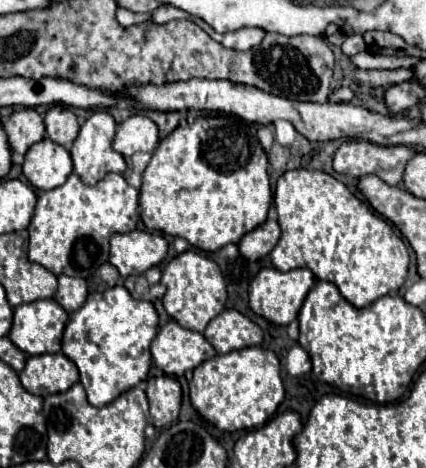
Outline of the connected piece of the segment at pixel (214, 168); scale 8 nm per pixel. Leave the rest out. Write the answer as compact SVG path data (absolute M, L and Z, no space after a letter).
M209 117L209 129L203 129L203 125L177 127L159 143L143 171L139 205L141 221L149 231L183 237L201 251L217 251L229 243L239 243L245 233L267 219L271 205L267 153L257 141L257 127L239 117Z

